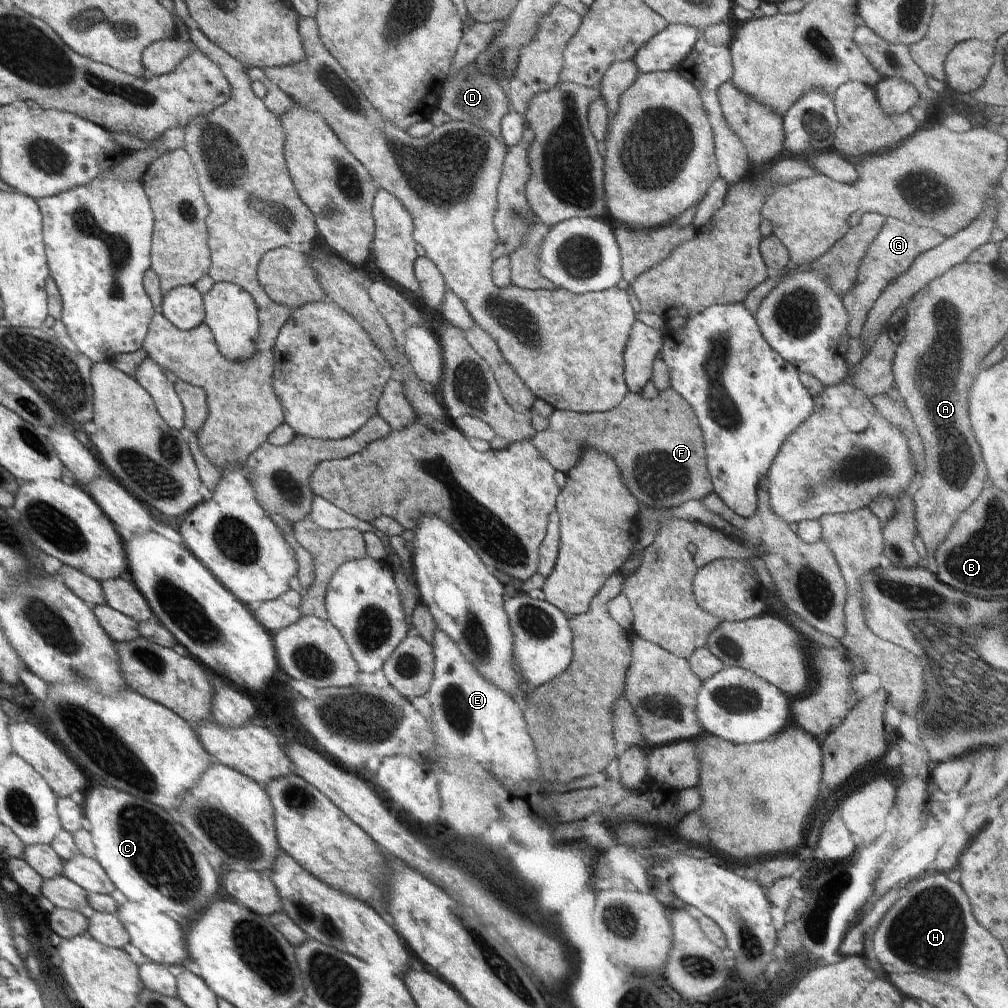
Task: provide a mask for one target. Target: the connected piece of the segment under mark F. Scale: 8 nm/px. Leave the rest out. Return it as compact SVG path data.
M670 387L654 399L628 392L619 406L604 413L579 414L555 409L548 422L548 428L536 432L530 442L555 471L568 473L578 464L582 448L592 446L616 462L624 486L643 506L672 509L713 493L696 416L684 398Z

